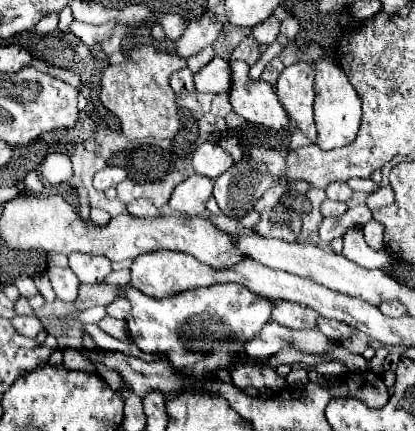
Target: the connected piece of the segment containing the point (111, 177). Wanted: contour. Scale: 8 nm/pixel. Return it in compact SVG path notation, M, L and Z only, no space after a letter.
M105 167L105 169L101 169L99 173L95 173L95 177L93 177L93 187L95 187L97 191L105 191L105 189L109 189L109 187L117 187L125 177L127 177L125 169L121 169L121 167Z

